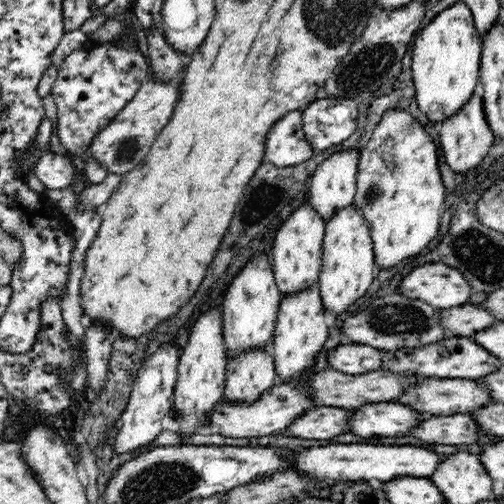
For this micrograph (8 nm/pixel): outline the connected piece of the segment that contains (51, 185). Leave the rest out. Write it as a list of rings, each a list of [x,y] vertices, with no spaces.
[[[44,152],[33,162],[31,170],[45,186],[45,190],[66,189],[74,180],[74,166],[67,155]]]

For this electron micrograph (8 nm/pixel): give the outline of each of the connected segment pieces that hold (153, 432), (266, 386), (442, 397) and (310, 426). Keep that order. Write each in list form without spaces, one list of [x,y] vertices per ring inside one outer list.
[[[168,350],[158,352],[152,358],[146,360],[146,364],[138,370],[134,380],[131,396],[127,408],[119,418],[120,427],[112,440],[112,451],[114,455],[129,453],[139,448],[148,446],[158,438],[162,430],[162,420],[170,415],[172,395],[177,378],[177,367],[179,364],[180,350]]]
[[[260,350],[240,354],[229,360],[225,373],[225,394],[222,402],[254,404],[277,383],[273,357]]]
[[[424,378],[421,383],[416,383],[406,394],[402,394],[397,400],[398,403],[406,404],[418,414],[429,416],[450,416],[458,413],[472,414],[484,406],[494,402],[490,391],[478,380],[468,379],[434,379]]]
[[[316,407],[300,415],[284,431],[288,436],[308,440],[328,440],[348,432],[353,410],[339,407]]]

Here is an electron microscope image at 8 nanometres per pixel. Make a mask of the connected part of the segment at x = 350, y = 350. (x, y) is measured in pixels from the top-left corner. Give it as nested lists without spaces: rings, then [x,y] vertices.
[[[345,343],[330,352],[330,367],[348,375],[364,375],[382,369],[386,352],[366,344]]]

